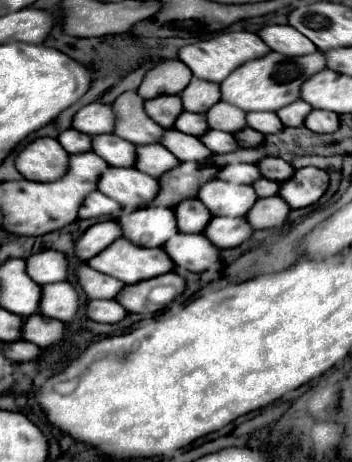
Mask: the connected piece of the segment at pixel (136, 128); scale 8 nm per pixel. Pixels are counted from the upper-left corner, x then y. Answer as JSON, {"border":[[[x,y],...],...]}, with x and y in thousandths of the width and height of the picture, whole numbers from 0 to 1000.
{"border":[[[349,199],[327,221],[327,290],[349,303],[378,307],[384,316],[401,312],[446,312],[457,307],[457,294],[469,277],[452,277],[406,234],[406,212],[389,199]]]}

